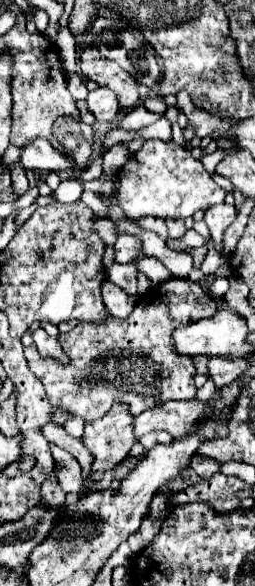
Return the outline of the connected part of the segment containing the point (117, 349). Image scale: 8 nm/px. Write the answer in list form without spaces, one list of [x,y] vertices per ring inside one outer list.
[[[167,279],[141,295],[127,319],[109,317],[109,323],[101,327],[79,323],[71,333],[61,333],[59,341],[71,359],[69,365],[61,365],[55,357],[41,357],[33,345],[25,349],[25,355],[31,371],[45,385],[53,407],[65,407],[85,421],[95,421],[113,403],[123,401],[131,405],[133,415],[139,415],[157,403],[191,399],[195,395],[193,377],[197,371],[193,357],[175,351],[173,331],[181,325],[213,317],[215,311],[217,303],[199,283]]]

